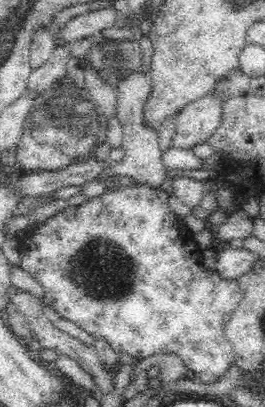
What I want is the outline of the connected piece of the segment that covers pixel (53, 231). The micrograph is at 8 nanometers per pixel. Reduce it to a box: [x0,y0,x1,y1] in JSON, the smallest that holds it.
[19,182,241,383]

